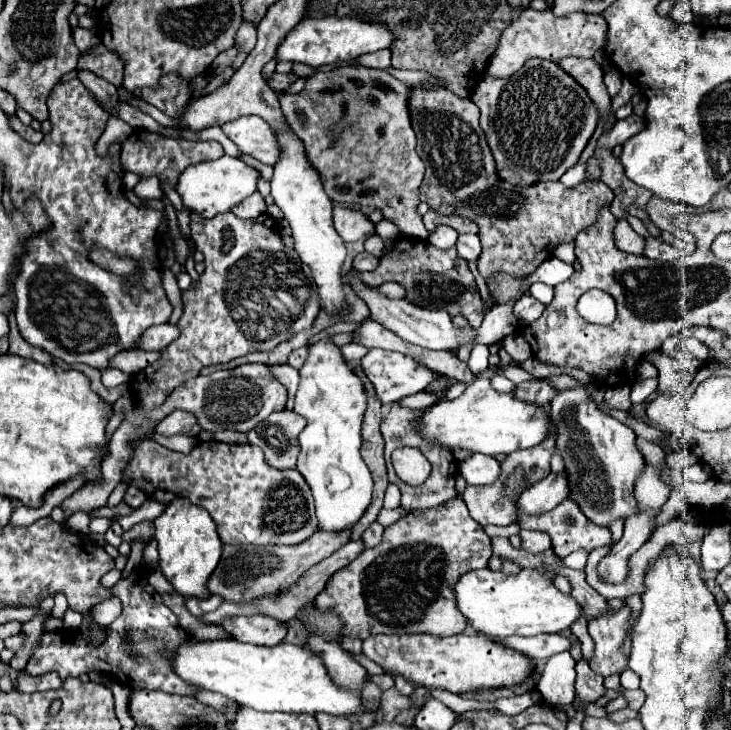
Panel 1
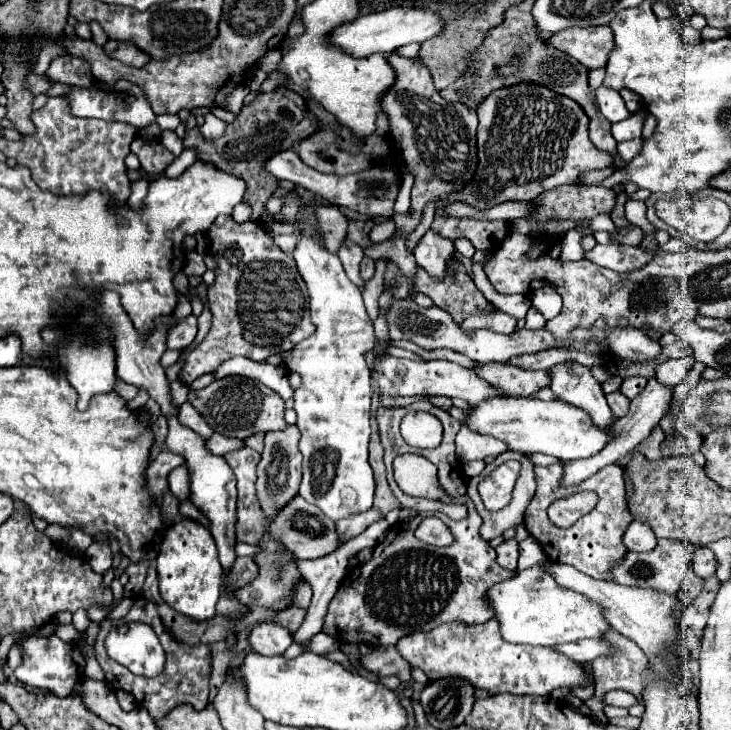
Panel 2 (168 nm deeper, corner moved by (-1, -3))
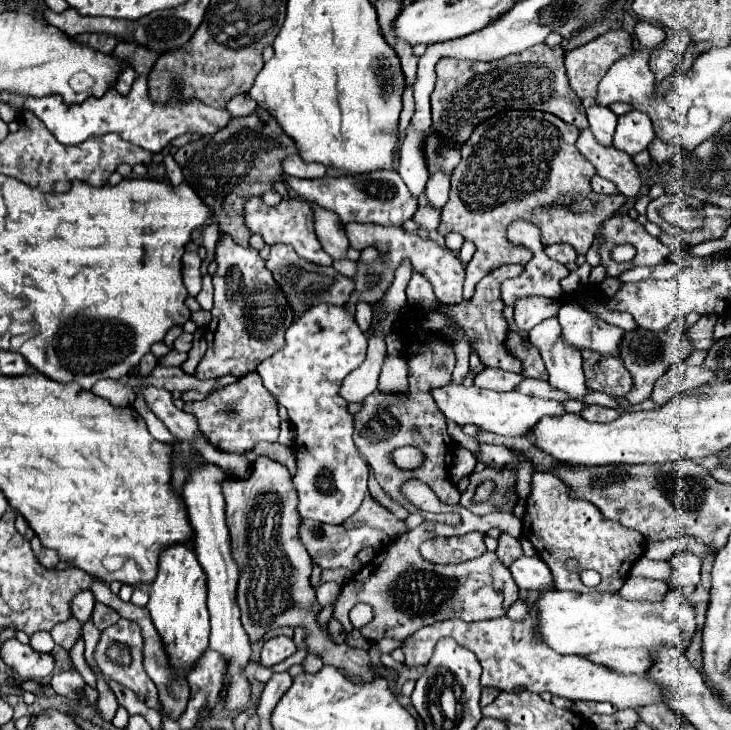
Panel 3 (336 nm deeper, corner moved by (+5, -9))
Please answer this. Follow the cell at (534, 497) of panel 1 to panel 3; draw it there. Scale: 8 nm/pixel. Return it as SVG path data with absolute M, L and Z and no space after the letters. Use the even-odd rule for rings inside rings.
M675 364L661 376L661 380L657 380L657 384L651 392L651 402L667 404L675 394L699 388L701 384L711 382L711 378L713 378L713 372L703 366L687 368L683 364Z

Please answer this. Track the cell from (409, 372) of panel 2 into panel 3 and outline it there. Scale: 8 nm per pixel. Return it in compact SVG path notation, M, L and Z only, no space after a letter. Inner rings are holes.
M451 382L445 384L443 388L435 388L431 396L449 420L457 424L475 424L475 426L481 426L489 432L503 434L503 436L523 436L539 422L541 416L547 416L547 414L559 416L565 412L561 402L555 402L555 400L523 396L515 390L495 392L495 390L483 390L477 386L463 386L463 384L451 384Z

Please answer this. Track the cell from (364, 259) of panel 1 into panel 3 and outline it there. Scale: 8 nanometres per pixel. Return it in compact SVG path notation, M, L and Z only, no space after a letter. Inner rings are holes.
M277 244L271 248L271 254L267 258L267 268L273 272L275 280L281 284L283 292L289 298L289 304L295 310L295 318L299 318L307 308L319 304L319 302L329 302L335 306L345 306L353 294L355 280L349 276L339 274L333 266L317 266L313 262L307 262L299 258L291 246L287 244Z

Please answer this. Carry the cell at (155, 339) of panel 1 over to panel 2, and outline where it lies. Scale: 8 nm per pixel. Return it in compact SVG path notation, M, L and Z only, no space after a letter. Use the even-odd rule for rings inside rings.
M189 316L181 324L177 324L175 328L169 330L169 334L167 334L167 348L183 350L195 340L195 336L197 336L197 318Z

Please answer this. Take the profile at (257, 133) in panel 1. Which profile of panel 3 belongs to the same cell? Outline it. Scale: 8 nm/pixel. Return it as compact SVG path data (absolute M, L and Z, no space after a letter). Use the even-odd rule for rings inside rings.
M377 170L377 172L341 176L341 178L323 176L323 178L313 178L313 180L297 180L293 176L285 176L285 184L307 202L311 204L315 202L317 206L339 214L343 224L369 222L369 224L379 224L379 226L401 226L417 210L417 200L409 194L401 176L391 170Z

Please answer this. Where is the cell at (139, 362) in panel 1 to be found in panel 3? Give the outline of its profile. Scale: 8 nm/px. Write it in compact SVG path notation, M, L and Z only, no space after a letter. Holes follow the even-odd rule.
M171 350L169 354L161 356L159 364L161 364L161 366L181 366L185 360L187 360L187 354L185 354L185 352L177 352L177 350Z

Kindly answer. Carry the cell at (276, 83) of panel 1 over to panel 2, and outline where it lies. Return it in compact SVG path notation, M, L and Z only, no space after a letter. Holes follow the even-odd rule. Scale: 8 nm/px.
M277 88L273 92L259 94L259 96L255 96L253 102L245 104L241 108L239 116L231 124L227 124L221 138L209 140L199 132L199 128L193 128L193 130L187 132L183 144L185 144L185 148L195 148L197 150L197 160L201 160L205 164L213 164L215 168L245 180L247 190L245 190L243 202L247 206L251 206L251 210L253 210L249 220L251 222L261 222L265 202L279 188L279 180L275 176L271 176L265 170L263 164L273 154L279 154L283 150L291 150L295 142L313 136L319 128L321 126L319 126L317 118L313 116L313 112L307 108L305 98L301 98L299 94L295 94L291 90L281 92Z

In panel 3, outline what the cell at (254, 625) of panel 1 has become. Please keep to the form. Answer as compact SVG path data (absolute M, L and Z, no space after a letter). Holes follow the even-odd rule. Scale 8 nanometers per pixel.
M275 636L265 642L261 650L261 666L275 666L295 652L295 644L287 636Z

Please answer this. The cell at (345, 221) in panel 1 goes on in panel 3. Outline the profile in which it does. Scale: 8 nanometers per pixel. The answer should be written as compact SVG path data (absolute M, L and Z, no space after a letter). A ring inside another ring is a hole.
M249 198L245 204L245 224L253 234L261 234L263 240L267 244L289 244L293 246L293 250L313 262L313 264L321 264L321 266L331 266L333 258L321 248L317 234L315 234L315 218L313 218L313 208L309 202L303 202L299 198L291 198L289 202L279 202L277 206L265 206L261 198Z

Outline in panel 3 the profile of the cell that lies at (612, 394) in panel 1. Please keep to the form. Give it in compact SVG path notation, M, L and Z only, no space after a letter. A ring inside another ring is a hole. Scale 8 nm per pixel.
M591 404L591 406L587 406L587 408L581 412L581 416L583 416L585 420L589 420L589 422L613 422L613 420L617 420L621 414L619 414L619 410L615 410L615 408L601 408L599 404Z

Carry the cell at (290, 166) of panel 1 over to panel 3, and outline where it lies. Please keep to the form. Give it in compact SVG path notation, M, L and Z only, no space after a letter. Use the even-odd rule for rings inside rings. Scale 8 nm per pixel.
M317 304L305 310L303 316L291 324L291 328L285 332L285 342L285 348L265 358L257 372L261 374L265 388L269 388L277 402L287 408L289 420L295 424L293 450L297 472L293 476L293 484L299 492L299 514L323 524L343 524L343 520L357 512L367 494L369 466L359 456L353 442L353 414L347 410L347 400L339 394L339 390L343 378L365 360L367 338L355 320L355 314L351 314L345 306Z

